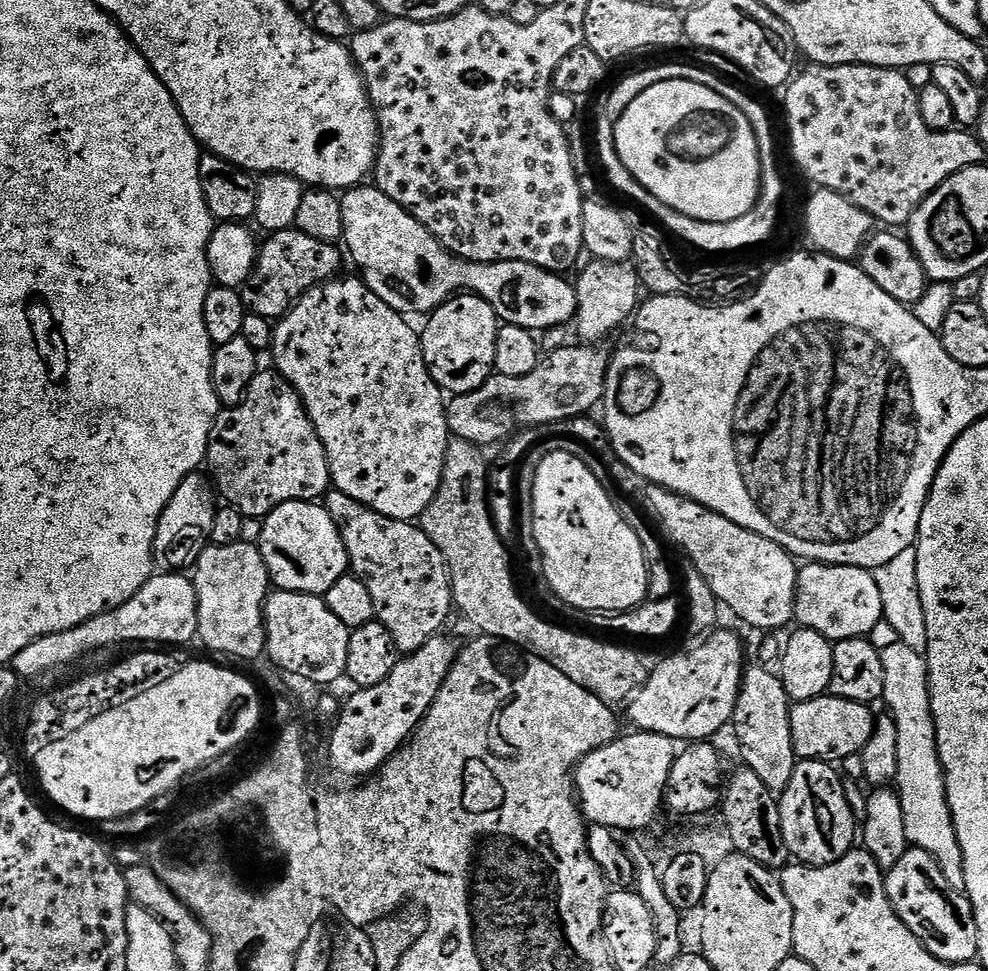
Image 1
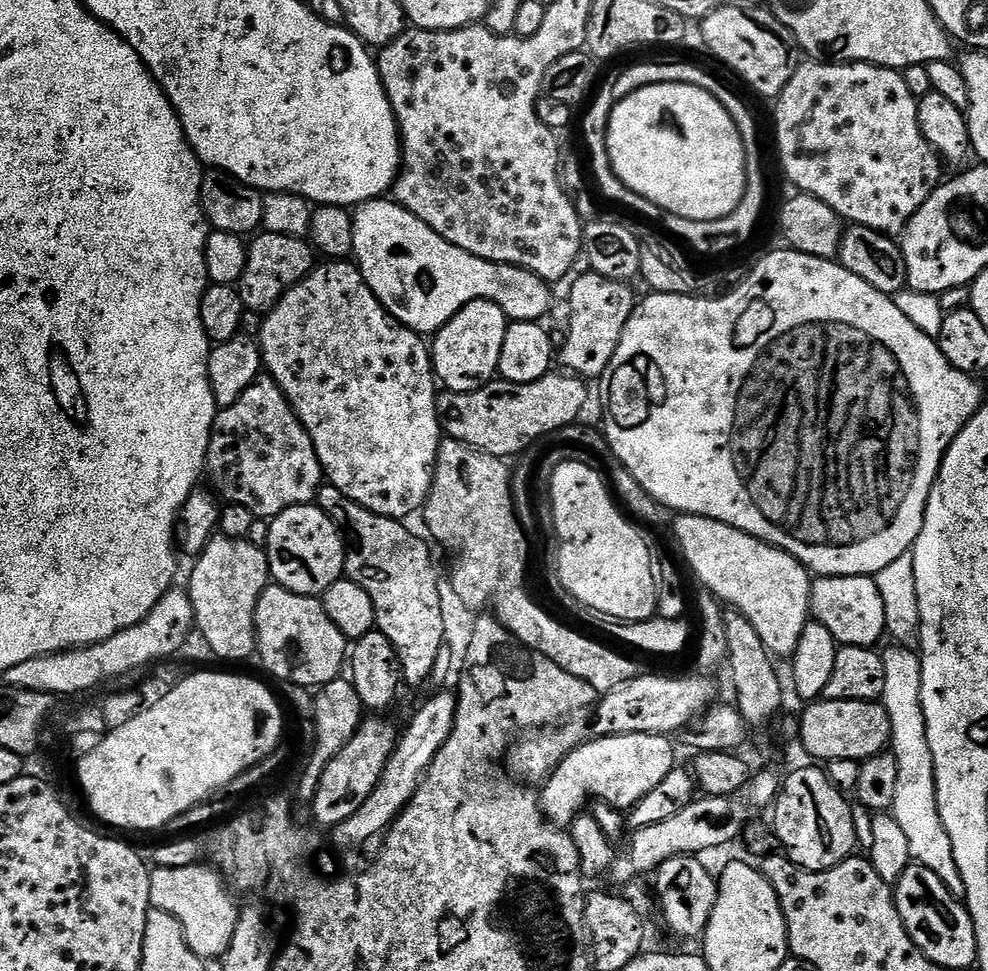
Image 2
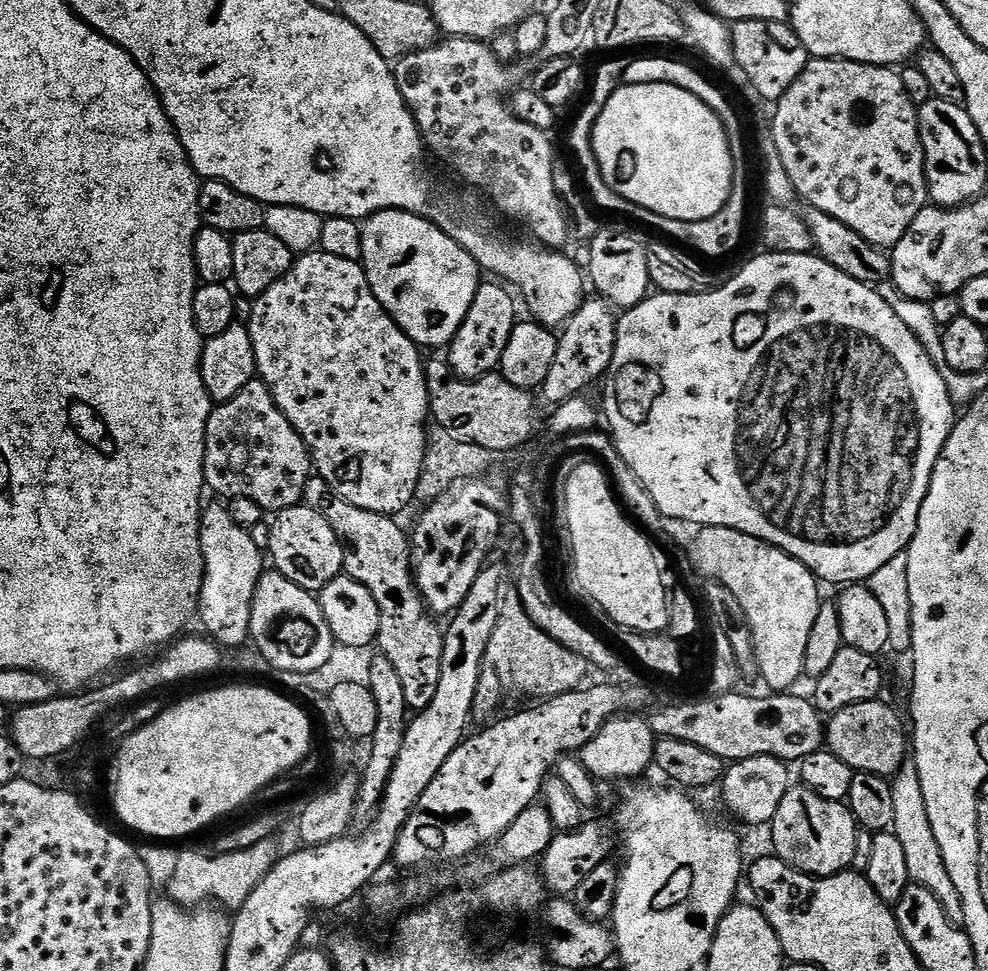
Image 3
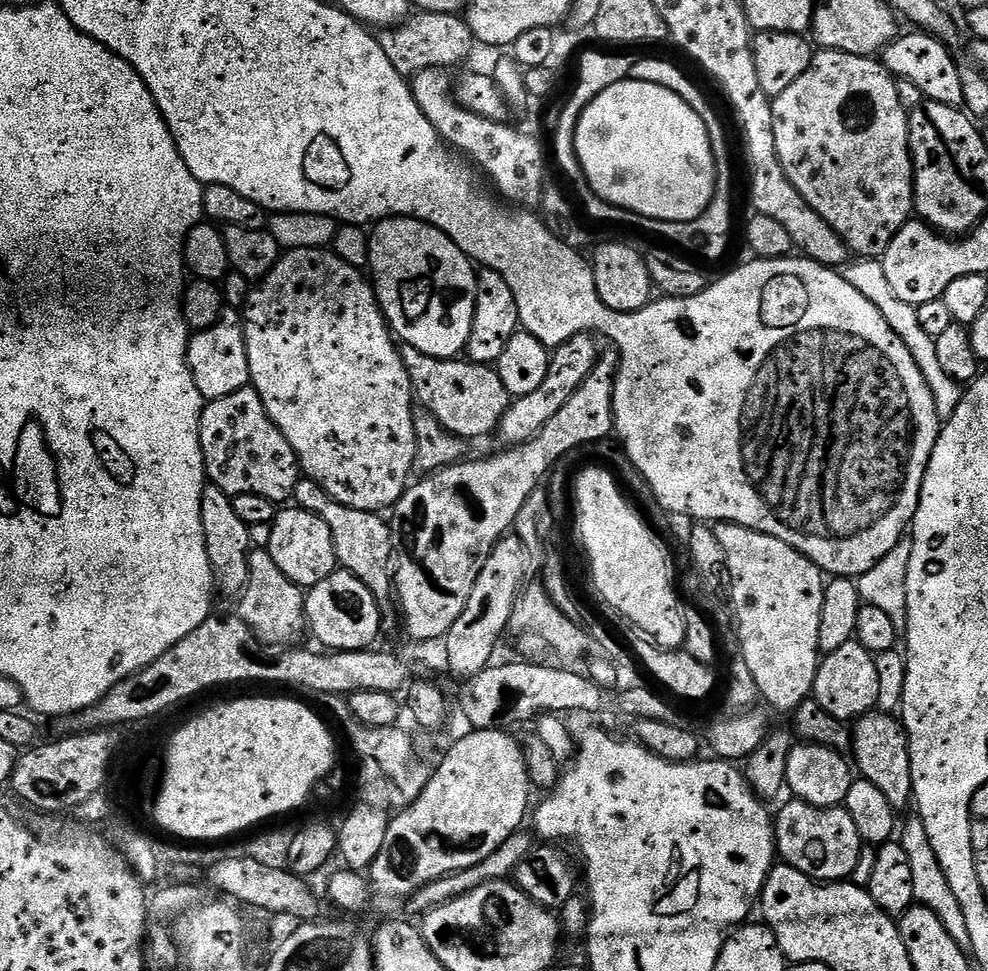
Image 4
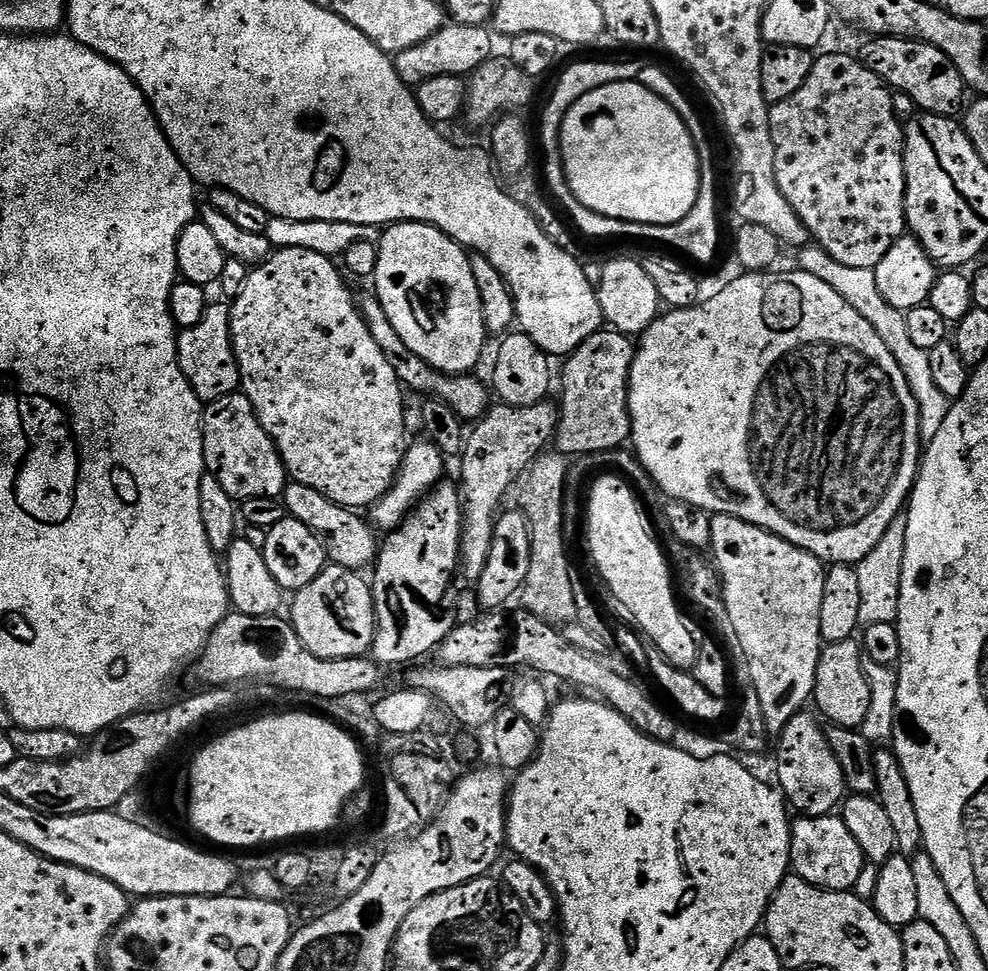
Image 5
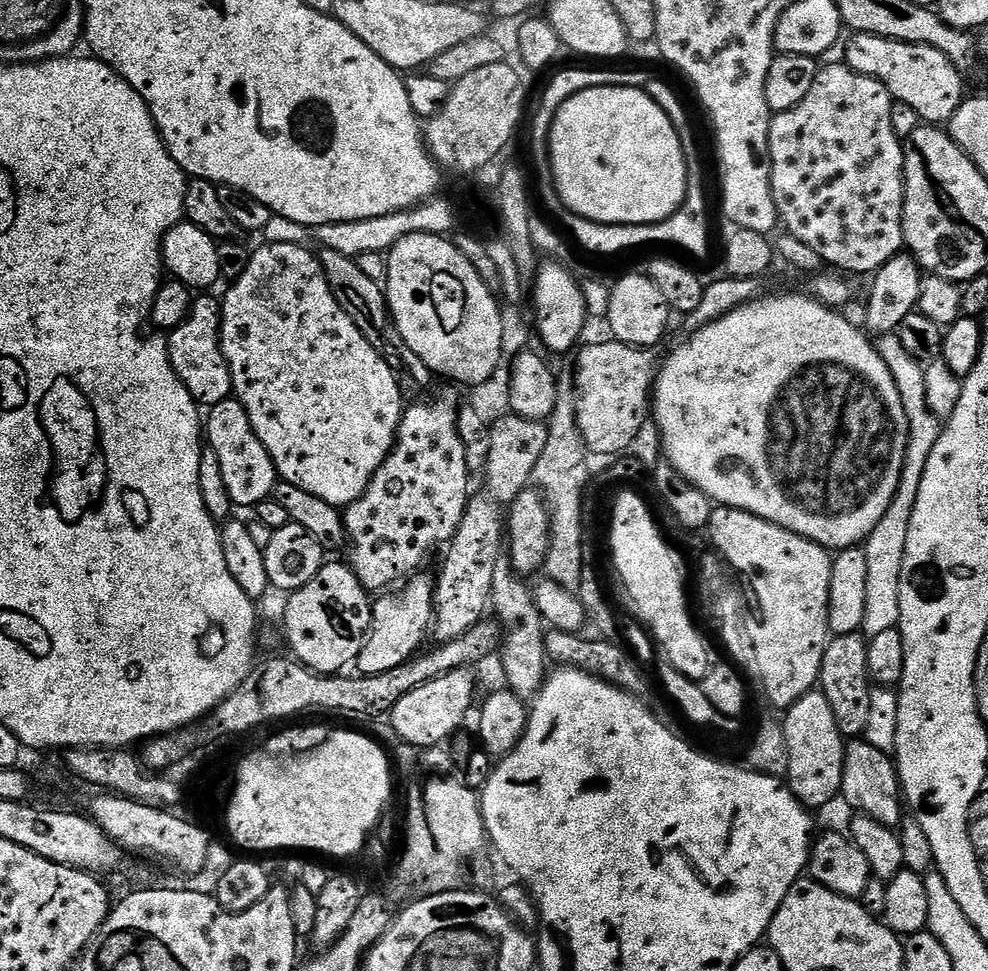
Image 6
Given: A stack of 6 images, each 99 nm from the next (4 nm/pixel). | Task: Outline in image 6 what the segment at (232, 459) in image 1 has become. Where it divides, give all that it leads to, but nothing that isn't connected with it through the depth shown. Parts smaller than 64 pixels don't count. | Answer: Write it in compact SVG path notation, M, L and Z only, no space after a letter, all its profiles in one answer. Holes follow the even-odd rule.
M229 398L207 409L206 444L218 458L220 473L233 505L240 507L241 504L242 507L251 509L275 493L278 483L276 463L261 442L248 411L239 400Z

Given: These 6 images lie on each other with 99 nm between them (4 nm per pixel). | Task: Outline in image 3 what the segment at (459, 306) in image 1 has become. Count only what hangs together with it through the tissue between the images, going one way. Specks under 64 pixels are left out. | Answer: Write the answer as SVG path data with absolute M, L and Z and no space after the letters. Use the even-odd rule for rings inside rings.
M481 283L462 326L458 326L458 334L454 334L446 349L448 367L462 380L477 380L499 369L502 350L506 350L506 342L510 342L510 334L518 323L513 293L503 283L492 283L496 284Z

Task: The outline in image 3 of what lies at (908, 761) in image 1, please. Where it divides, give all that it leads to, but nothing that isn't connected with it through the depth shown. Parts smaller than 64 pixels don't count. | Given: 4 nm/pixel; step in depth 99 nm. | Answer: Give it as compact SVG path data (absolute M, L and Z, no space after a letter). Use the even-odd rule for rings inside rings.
M904 763L891 781L891 786L894 794L894 822L891 831L896 833L898 842L902 842L911 883L926 886L926 890L930 890L930 894L942 902L942 910L946 910L953 924L963 925L962 894L958 894L958 886L954 886L954 878L950 878L950 870L946 870L938 838L934 838L934 826L930 826L930 818L926 814L926 798L922 798L922 782L918 778L915 763Z

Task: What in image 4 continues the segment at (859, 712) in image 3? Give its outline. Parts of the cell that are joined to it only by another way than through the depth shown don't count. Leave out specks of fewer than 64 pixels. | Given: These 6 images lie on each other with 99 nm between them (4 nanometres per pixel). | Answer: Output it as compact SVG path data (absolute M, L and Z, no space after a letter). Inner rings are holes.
M873 710L867 716L855 721L851 729L852 747L851 755L856 755L855 767L860 767L859 775L863 779L874 782L878 790L886 794L886 802L897 810L913 803L912 799L912 775L910 774L910 746L908 735L903 723L895 715Z

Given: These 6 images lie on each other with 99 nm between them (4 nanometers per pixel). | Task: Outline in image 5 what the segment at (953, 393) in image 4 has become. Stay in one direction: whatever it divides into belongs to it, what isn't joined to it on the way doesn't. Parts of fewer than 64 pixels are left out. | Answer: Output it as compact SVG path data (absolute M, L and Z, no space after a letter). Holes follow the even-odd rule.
M805 246L799 249L798 256L800 256L799 267L803 271L822 278L822 282L826 282L826 286L838 290L838 294L842 294L842 298L846 298L846 302L850 302L850 306L854 306L854 310L858 310L858 314L862 314L862 318L866 318L866 322L870 322L870 326L874 326L874 330L878 330L878 338L882 338L882 342L886 342L886 350L890 350L890 354L894 354L902 374L906 374L906 382L918 402L921 441L931 440L934 434L938 434L938 426L942 426L942 422L946 422L950 397L942 394L942 390L938 390L938 386L934 386L934 374L930 374L928 352L910 338L910 330L907 329L907 315L899 312L894 306L890 306L890 302L886 302L886 298L882 298L882 290L878 290L876 273L873 269L842 266L842 262L834 262L834 258L830 258L830 254L819 246Z

